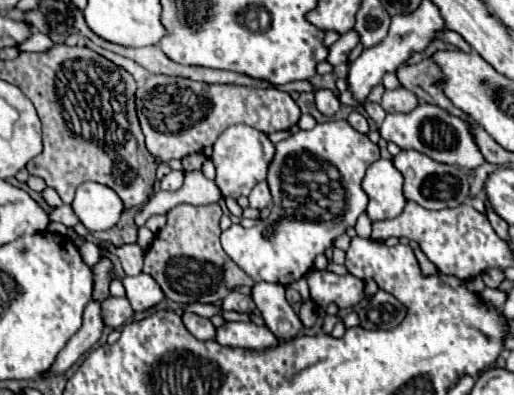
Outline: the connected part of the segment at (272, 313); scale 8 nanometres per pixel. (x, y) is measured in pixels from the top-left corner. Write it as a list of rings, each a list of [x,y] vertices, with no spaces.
[[[256,282],[252,286],[252,300],[262,312],[266,326],[274,332],[278,340],[290,340],[302,330],[300,318],[294,314],[284,296],[284,286],[274,286],[270,282]]]

